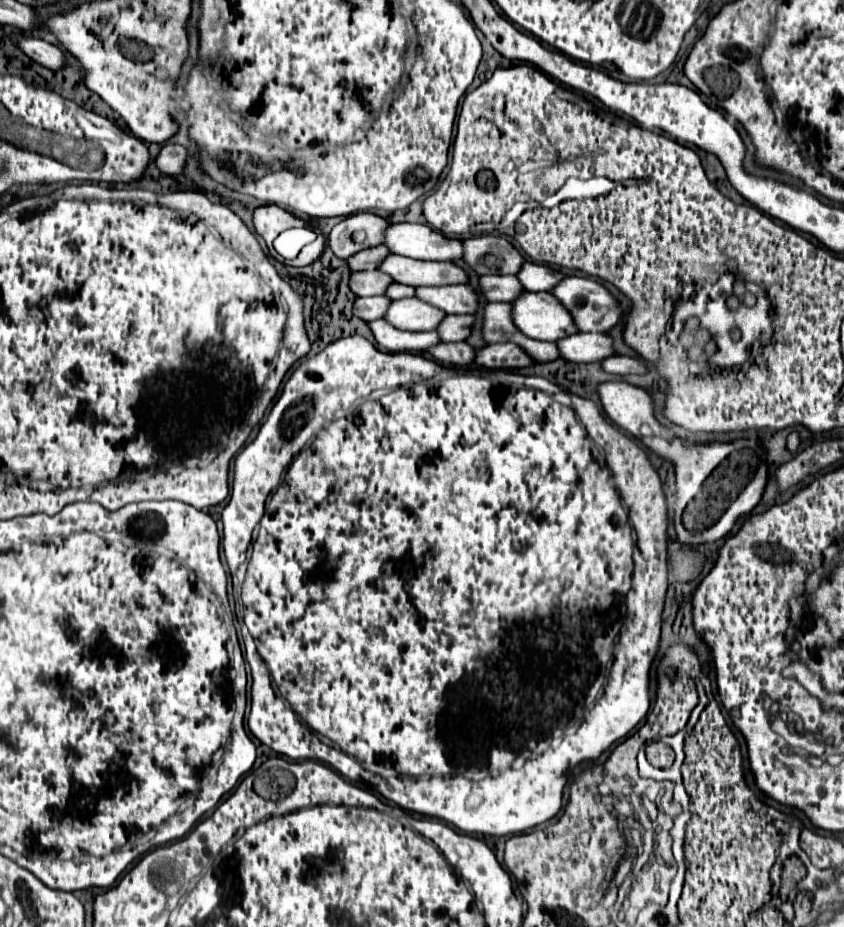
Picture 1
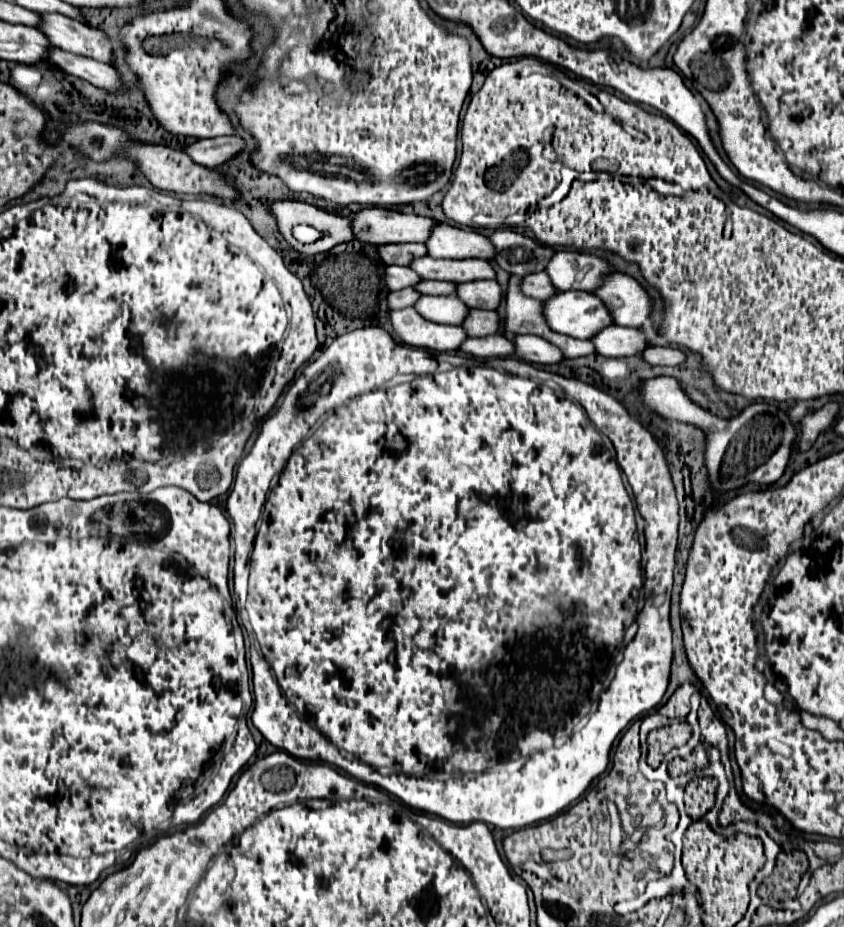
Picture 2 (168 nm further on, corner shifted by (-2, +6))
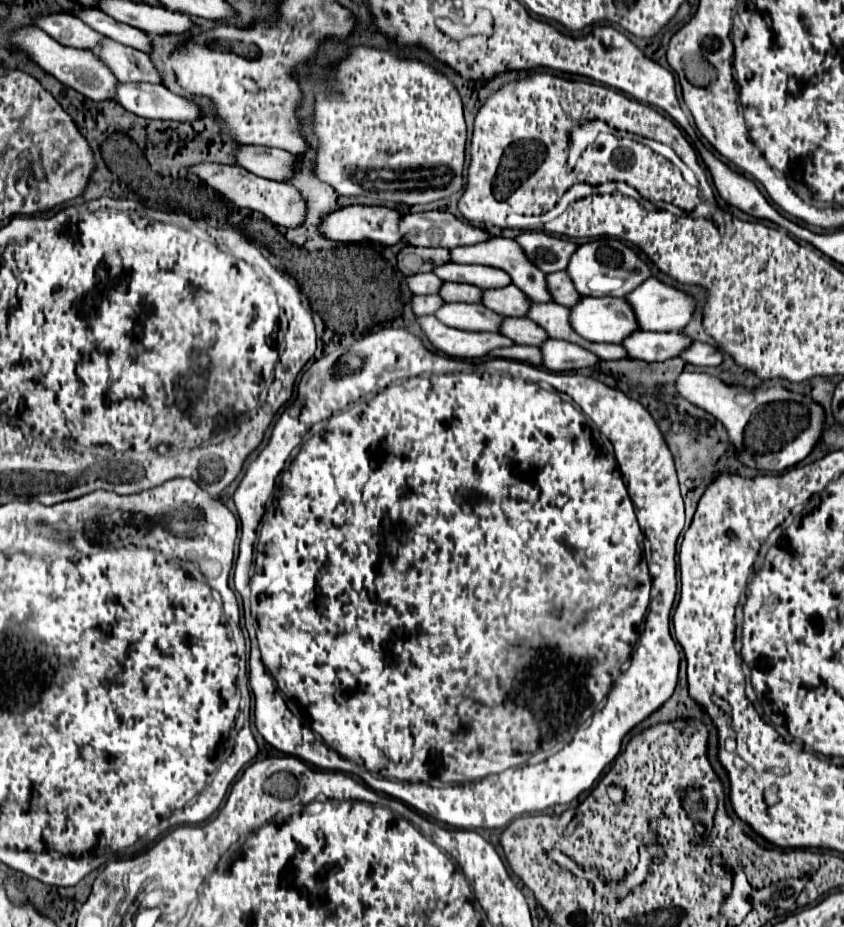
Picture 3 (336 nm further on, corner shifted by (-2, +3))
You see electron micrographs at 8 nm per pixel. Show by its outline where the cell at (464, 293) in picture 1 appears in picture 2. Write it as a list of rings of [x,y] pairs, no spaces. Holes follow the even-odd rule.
[[[475,280],[475,282],[465,282],[457,286],[457,296],[469,308],[497,310],[501,302],[501,294],[503,290],[497,280]]]

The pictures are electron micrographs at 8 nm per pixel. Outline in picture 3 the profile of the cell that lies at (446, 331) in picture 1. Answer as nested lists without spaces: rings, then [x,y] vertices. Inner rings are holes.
[[[505,317],[499,331],[513,343],[521,345],[539,345],[543,339],[547,339],[545,331],[539,325],[533,325],[533,321],[527,321],[527,317]]]

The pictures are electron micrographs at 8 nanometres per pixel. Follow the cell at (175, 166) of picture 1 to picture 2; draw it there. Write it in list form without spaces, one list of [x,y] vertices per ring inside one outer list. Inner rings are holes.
[[[221,136],[221,138],[209,138],[209,140],[197,140],[195,144],[187,146],[185,152],[191,156],[193,162],[207,166],[207,168],[217,168],[243,150],[251,150],[243,138],[239,136]]]

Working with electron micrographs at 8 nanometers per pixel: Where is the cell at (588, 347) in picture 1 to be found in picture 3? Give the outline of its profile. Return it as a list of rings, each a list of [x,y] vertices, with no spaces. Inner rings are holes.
[[[633,331],[621,341],[629,359],[641,361],[665,361],[677,357],[681,349],[687,349],[693,341],[681,333],[649,333]]]

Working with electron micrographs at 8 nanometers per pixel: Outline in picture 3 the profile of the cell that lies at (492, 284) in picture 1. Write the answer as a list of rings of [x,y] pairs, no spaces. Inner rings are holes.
[[[559,271],[559,273],[551,273],[547,275],[547,287],[549,287],[549,293],[551,293],[551,299],[555,303],[561,303],[563,307],[569,307],[569,305],[575,305],[581,295],[575,291],[571,279],[567,277],[565,271]]]

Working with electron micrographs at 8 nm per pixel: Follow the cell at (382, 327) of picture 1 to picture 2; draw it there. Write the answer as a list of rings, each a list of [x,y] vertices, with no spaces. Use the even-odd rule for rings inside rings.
[[[403,308],[391,312],[391,322],[397,336],[415,348],[427,348],[437,352],[457,352],[465,342],[467,332],[463,326],[445,326],[425,320],[415,308]]]

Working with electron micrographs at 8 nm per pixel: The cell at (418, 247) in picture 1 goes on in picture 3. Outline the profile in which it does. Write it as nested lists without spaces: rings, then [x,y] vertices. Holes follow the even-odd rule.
[[[491,237],[491,239],[477,243],[477,245],[455,247],[449,251],[449,255],[451,255],[453,263],[479,263],[479,265],[503,269],[505,273],[509,273],[513,285],[517,285],[531,301],[551,301],[551,295],[549,295],[547,283],[545,283],[545,275],[535,265],[529,265],[529,261],[525,261],[525,255],[521,253],[521,249],[517,249],[517,243],[513,239]]]

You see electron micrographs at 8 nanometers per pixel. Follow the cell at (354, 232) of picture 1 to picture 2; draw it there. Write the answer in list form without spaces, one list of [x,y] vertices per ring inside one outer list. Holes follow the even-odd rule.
[[[365,208],[353,214],[353,232],[361,242],[391,244],[391,242],[425,242],[429,230],[437,226],[437,220],[403,214],[385,208]]]

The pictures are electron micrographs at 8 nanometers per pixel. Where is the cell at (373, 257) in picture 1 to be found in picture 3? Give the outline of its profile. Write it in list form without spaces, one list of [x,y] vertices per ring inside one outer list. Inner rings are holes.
[[[403,247],[397,253],[397,269],[403,275],[415,275],[431,271],[437,265],[449,261],[447,249],[427,249],[427,247]]]

